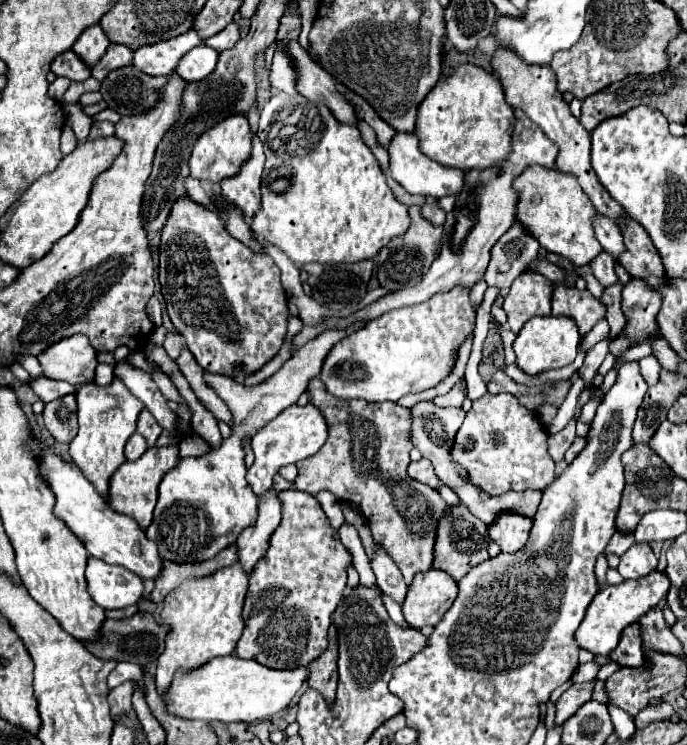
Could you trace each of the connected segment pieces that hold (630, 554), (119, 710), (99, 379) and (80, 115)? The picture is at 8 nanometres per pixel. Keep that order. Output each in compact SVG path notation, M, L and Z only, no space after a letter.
M634 543L622 557L618 565L618 573L624 579L640 579L650 575L658 567L658 559L652 553L648 543Z
M124 681L122 685L118 685L116 689L110 691L108 703L110 703L114 719L132 709L132 693L134 693L134 683L132 681Z
M98 363L96 367L95 383L98 385L109 385L114 377L114 366Z
M64 105L66 111L66 121L68 125L74 129L76 139L80 143L84 143L88 139L88 131L90 131L90 123L92 119L88 119L88 115L78 107L78 105Z

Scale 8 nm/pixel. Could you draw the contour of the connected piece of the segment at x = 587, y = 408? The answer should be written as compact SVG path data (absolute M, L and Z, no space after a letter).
M595 395L592 397L583 407L580 414L580 419L584 419L586 423L590 423L592 421L592 417L594 417L596 413L596 409L601 403L601 399L599 396Z

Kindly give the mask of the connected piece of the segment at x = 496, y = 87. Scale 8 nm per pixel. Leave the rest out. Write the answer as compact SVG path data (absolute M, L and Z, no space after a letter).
M464 63L440 79L420 103L416 137L430 159L462 171L486 169L510 155L514 111L504 99L500 81L478 65Z

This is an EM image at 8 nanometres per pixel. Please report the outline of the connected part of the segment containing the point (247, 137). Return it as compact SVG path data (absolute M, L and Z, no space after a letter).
M232 115L230 119L224 119L210 131L198 139L194 145L192 157L190 157L190 175L198 181L210 181L210 183L220 183L228 177L238 175L240 167L250 159L252 153L252 137L254 133L250 131L248 119L244 115Z

